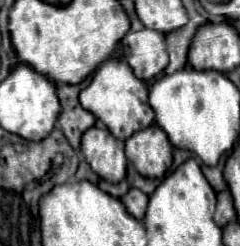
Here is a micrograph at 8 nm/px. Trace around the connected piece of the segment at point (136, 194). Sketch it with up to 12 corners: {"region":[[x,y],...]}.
{"region":[[139,188],[121,198],[127,212],[143,220],[147,196]]}

